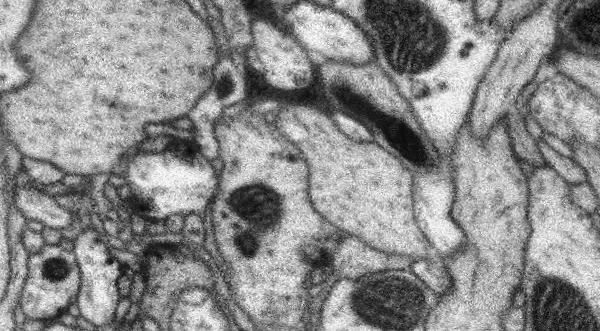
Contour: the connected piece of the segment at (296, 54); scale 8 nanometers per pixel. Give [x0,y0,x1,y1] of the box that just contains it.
[251,18,316,91]

